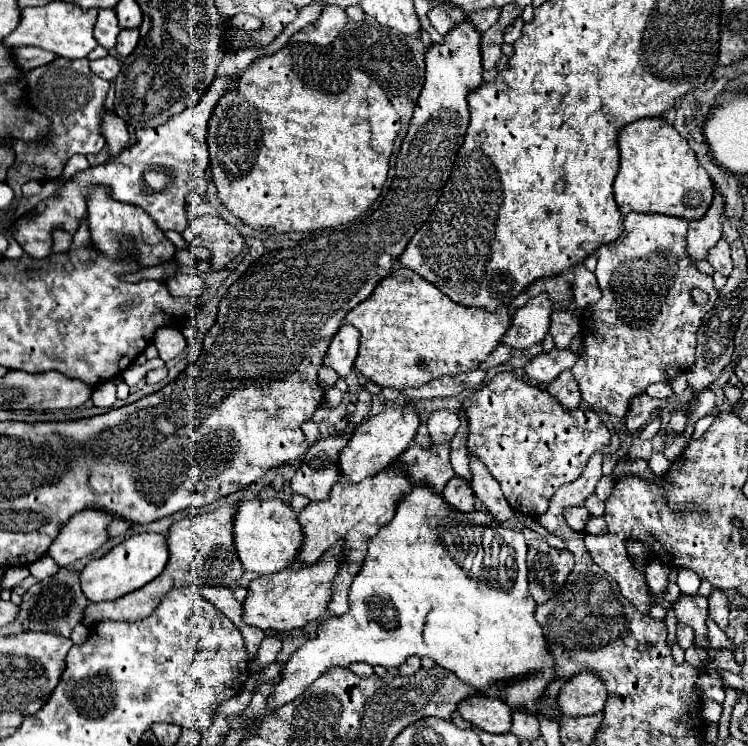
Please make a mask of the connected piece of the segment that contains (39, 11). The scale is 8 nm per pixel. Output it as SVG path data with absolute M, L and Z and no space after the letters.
M50 2L46 6L26 8L22 12L22 18L20 18L20 24L16 26L16 30L4 38L4 46L8 46L8 48L36 46L36 48L50 50L56 56L70 58L70 60L86 58L98 46L98 42L94 40L96 12L98 10L82 10L68 2Z

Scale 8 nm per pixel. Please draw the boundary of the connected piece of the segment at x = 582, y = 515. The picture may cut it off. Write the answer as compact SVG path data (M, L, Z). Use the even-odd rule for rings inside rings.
M574 506L574 508L564 510L564 518L572 530L582 532L586 528L586 522L590 520L590 512L584 506Z

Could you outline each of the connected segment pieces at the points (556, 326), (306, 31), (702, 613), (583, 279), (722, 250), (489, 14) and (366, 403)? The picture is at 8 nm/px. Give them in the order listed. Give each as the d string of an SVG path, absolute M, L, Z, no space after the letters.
M554 310L550 334L558 348L570 348L570 342L580 332L580 314L570 310Z
M324 6L320 18L314 24L308 24L300 32L296 32L290 40L308 42L308 44L316 44L316 46L328 46L340 34L340 30L346 26L346 22L348 22L348 16L342 8Z
M680 594L672 602L672 610L680 624L690 624L696 630L696 646L708 648L706 644L706 616L708 616L708 598L698 594Z
M578 264L574 268L574 284L572 284L572 294L576 296L576 306L586 308L590 304L596 304L600 300L600 288L596 282L594 272L590 272L584 264Z
M720 240L714 246L714 250L710 250L708 262L716 272L720 272L724 276L728 276L732 272L732 258L730 258L730 248L728 248L726 240Z
M492 8L492 10L478 10L478 12L472 12L468 18L472 20L472 24L474 24L480 32L484 32L484 30L488 30L492 24L498 22L498 14L500 14L500 10Z
M362 388L362 390L358 392L358 400L356 400L356 412L352 414L352 420L350 420L348 428L346 428L346 432L352 432L352 428L354 428L358 422L362 422L362 420L368 416L370 406L372 406L372 394L370 394L366 388Z

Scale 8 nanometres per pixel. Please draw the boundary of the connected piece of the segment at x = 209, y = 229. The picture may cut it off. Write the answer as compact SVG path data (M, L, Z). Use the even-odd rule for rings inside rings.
M220 216L194 218L184 236L190 246L204 246L212 252L212 270L222 270L228 262L238 258L246 246L240 230Z

